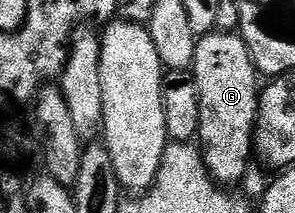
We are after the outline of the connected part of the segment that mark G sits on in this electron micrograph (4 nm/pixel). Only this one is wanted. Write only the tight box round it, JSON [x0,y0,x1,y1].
[190,29,261,185]

